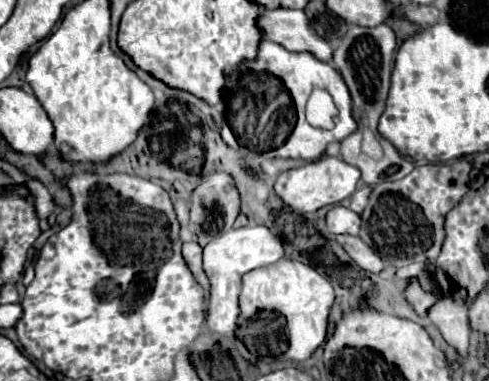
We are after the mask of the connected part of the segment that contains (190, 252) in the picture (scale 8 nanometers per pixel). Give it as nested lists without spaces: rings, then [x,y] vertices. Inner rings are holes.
[[[195,241],[183,243],[183,259],[185,259],[187,267],[191,269],[193,277],[197,279],[197,283],[201,287],[205,287],[205,291],[209,291],[209,279],[207,279],[203,267],[201,267],[201,247],[199,247],[199,243],[195,243]]]

